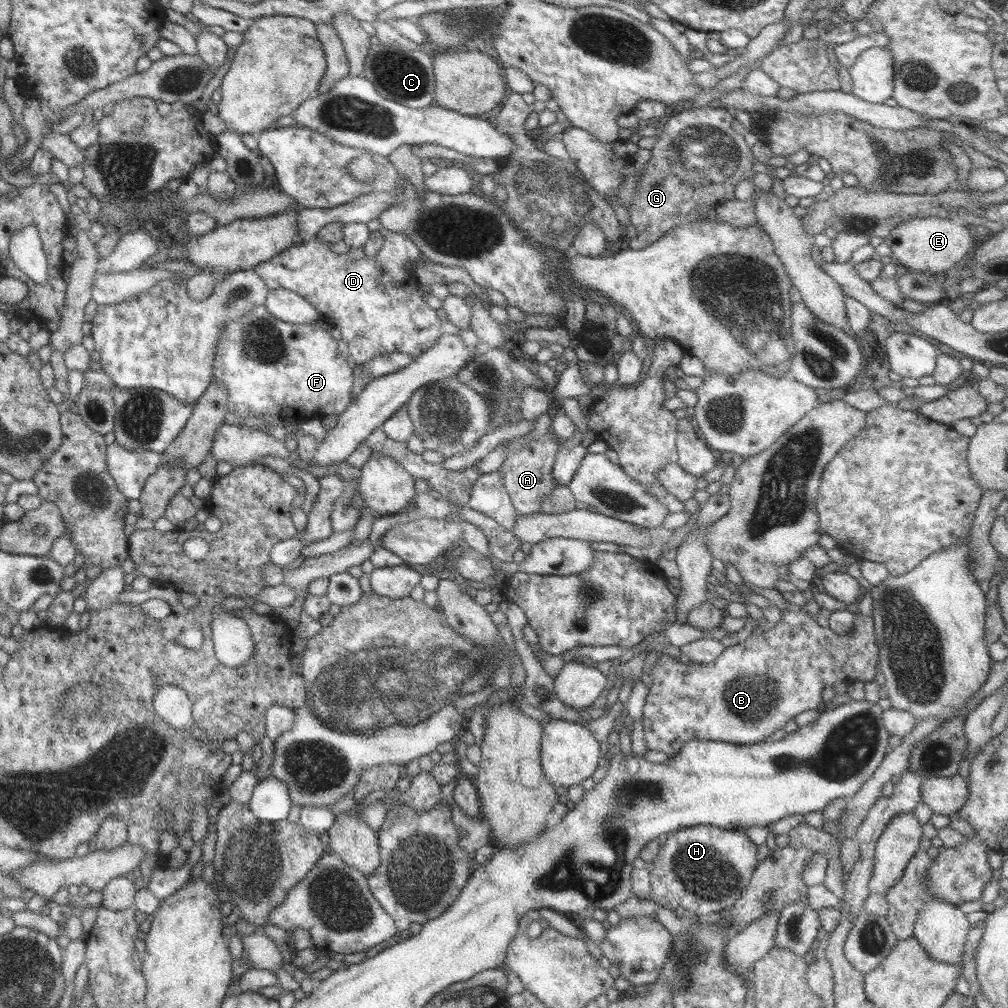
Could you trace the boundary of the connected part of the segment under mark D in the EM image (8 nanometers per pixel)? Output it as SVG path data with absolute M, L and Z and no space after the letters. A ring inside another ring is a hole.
M383 228L378 231L383 244L373 258L363 255L361 259L351 259L347 253L335 254L329 250L328 242L315 236L281 251L253 268L268 290L281 288L307 300L320 314L320 322L339 332L339 340L347 344L345 357L351 366L361 365L381 354L401 353L410 357L419 356L421 352L431 348L441 336L441 321L435 315L435 309L425 304L414 273L405 268L405 264L420 260L423 254L407 236Z

